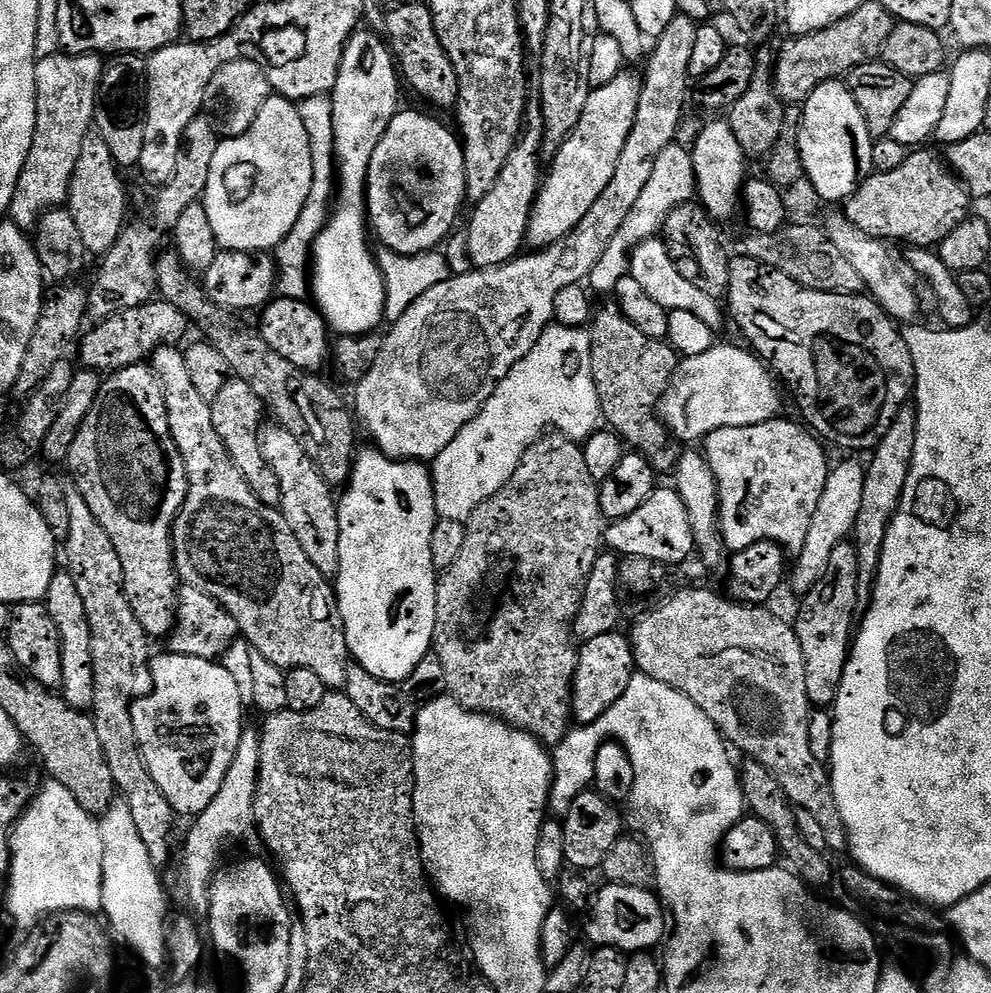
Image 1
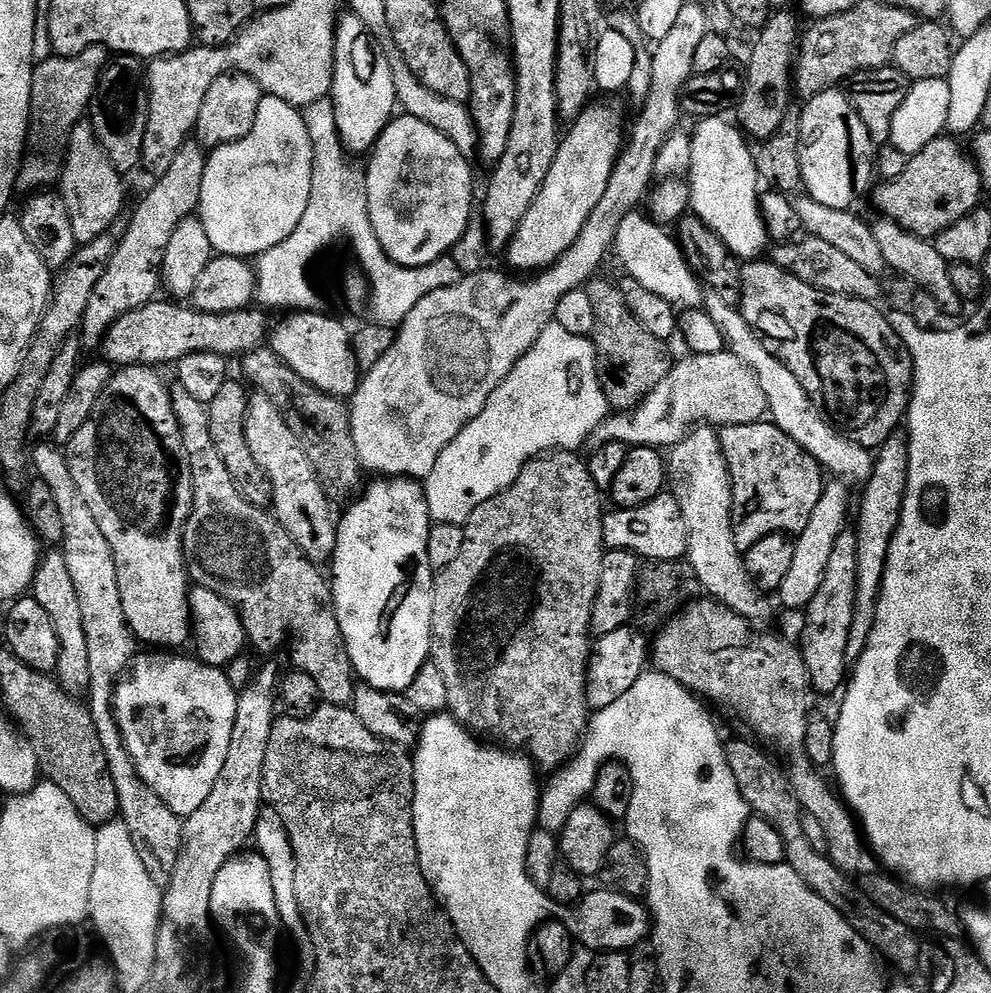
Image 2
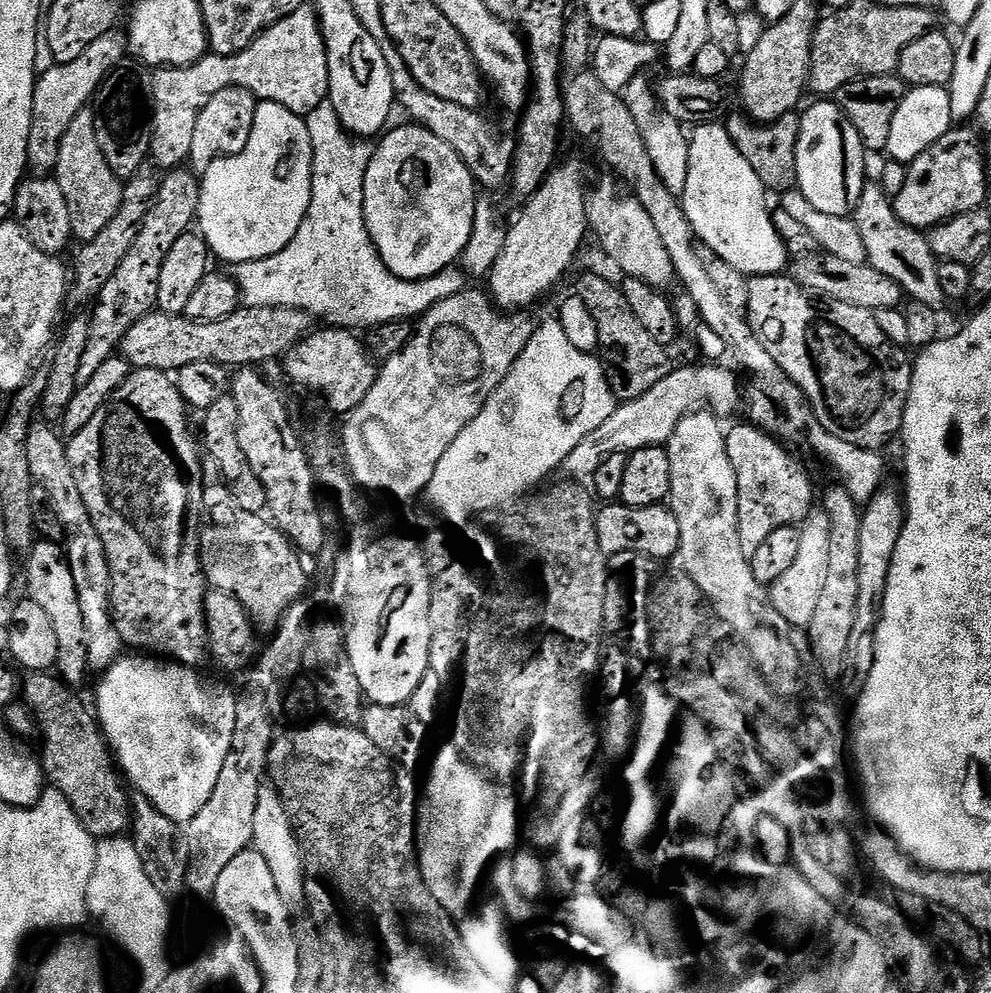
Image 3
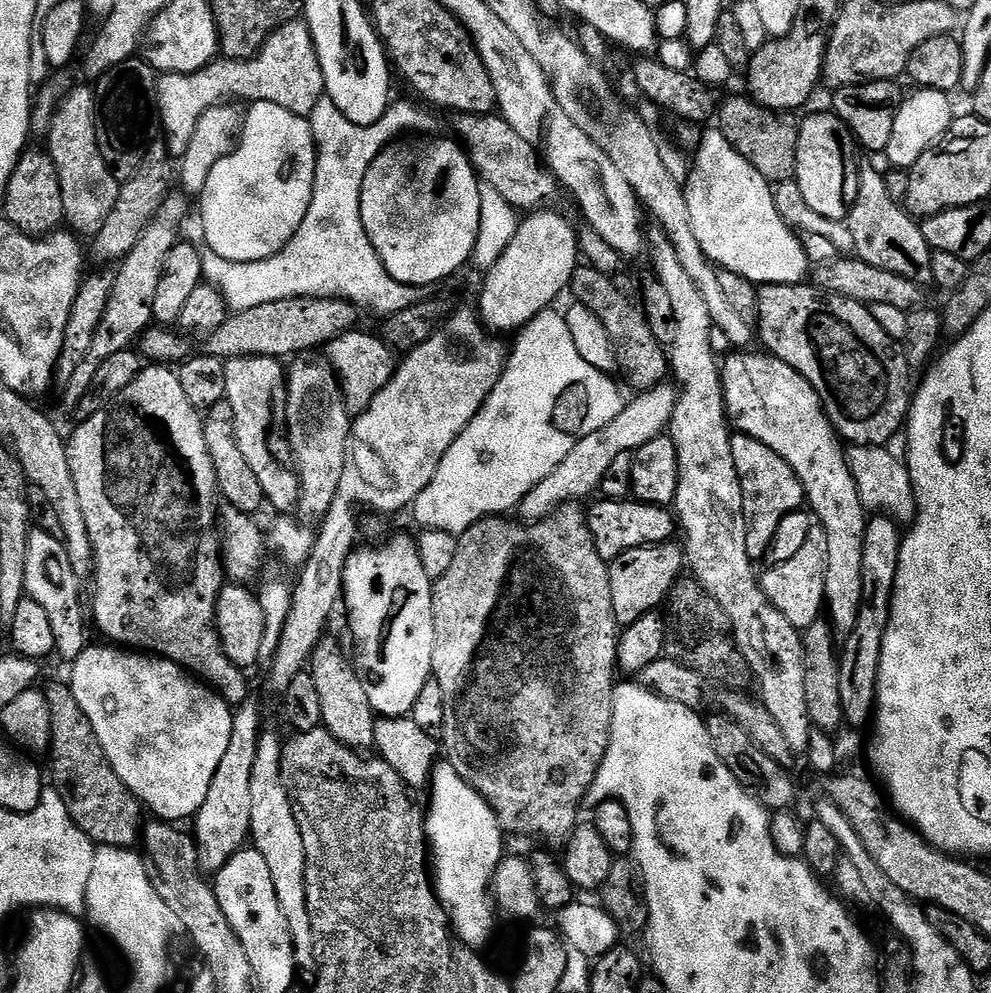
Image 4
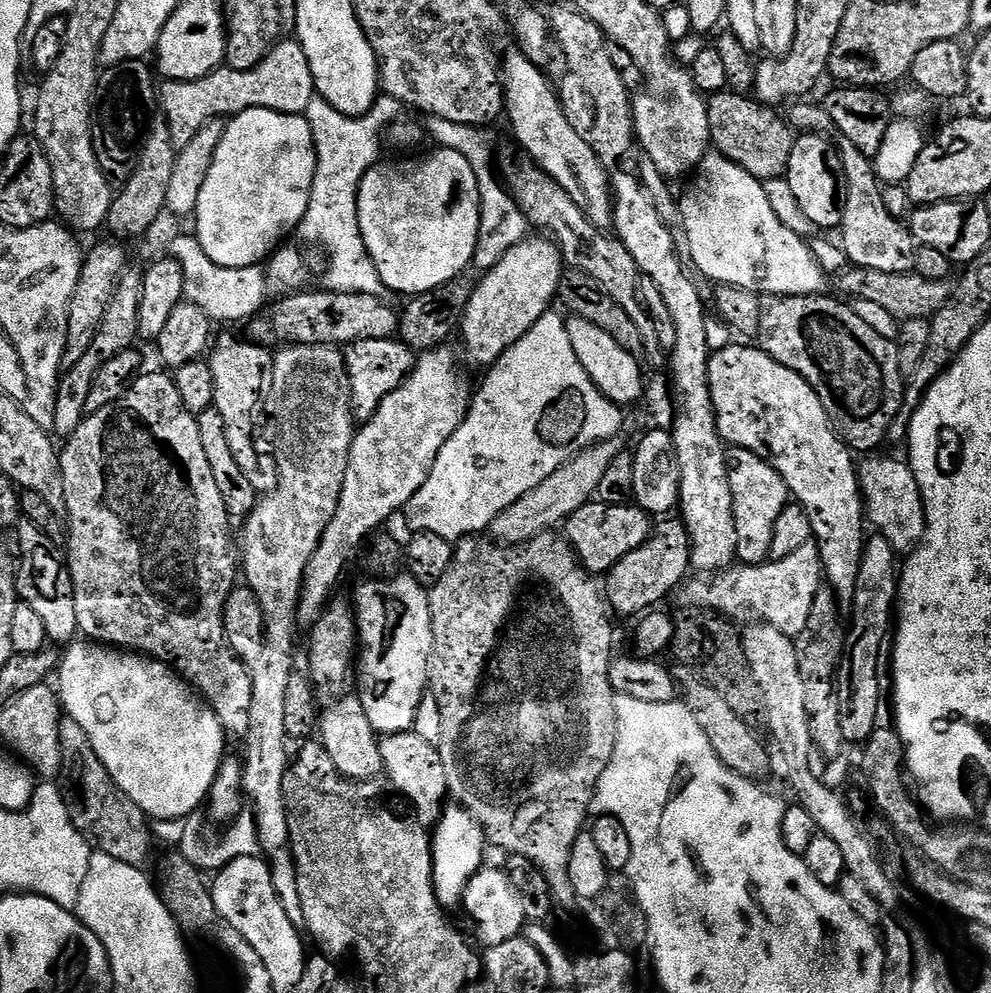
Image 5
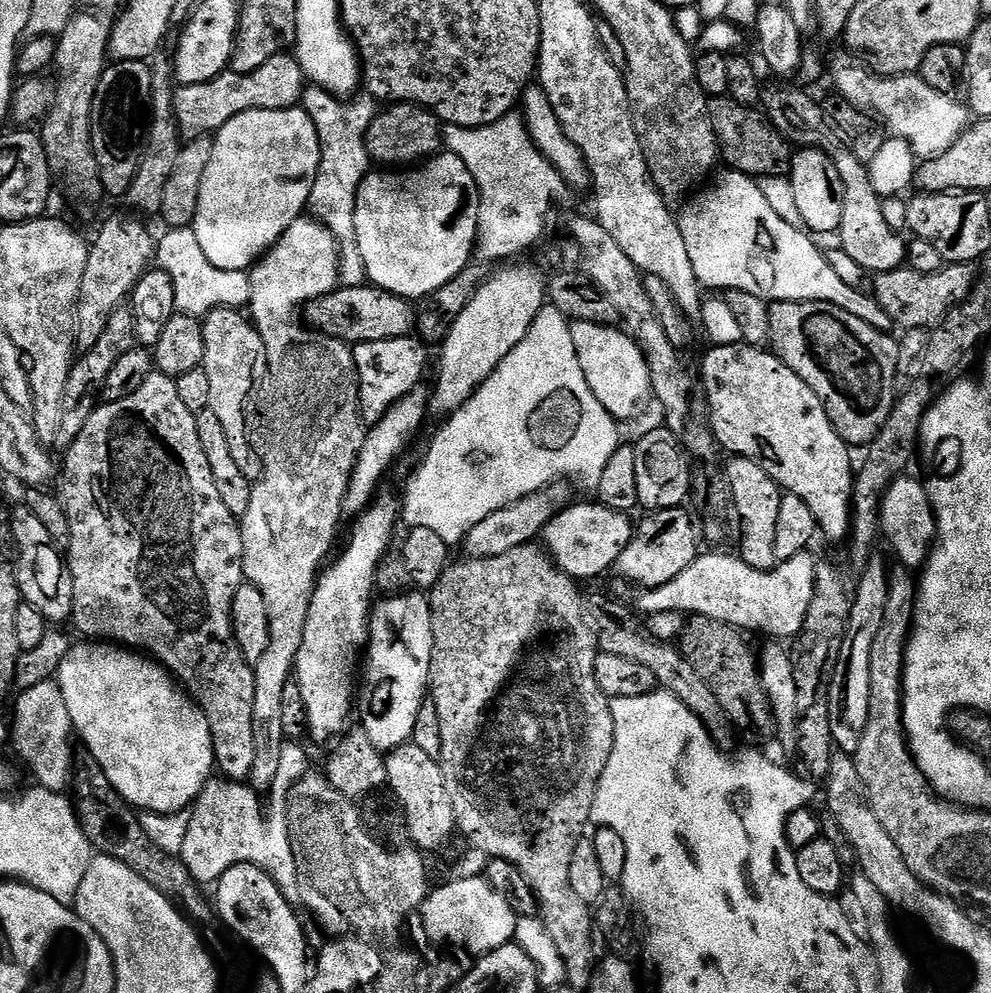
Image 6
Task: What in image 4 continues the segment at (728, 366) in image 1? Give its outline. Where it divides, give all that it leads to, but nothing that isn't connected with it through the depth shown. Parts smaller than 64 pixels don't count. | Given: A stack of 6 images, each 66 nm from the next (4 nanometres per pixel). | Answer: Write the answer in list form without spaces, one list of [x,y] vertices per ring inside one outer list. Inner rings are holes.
[[[661,382],[655,388],[633,395],[636,397],[633,400],[631,397],[625,403],[622,414],[618,414],[614,422],[602,426],[602,430],[594,430],[594,434],[579,440],[574,450],[570,450],[570,454],[566,454],[566,458],[562,458],[562,462],[558,462],[558,466],[554,466],[554,470],[550,470],[550,474],[546,474],[546,478],[542,478],[542,482],[538,482],[538,486],[534,486],[534,490],[530,490],[526,498],[522,498],[518,506],[519,519],[524,522],[535,522],[546,518],[563,504],[583,501],[583,496],[595,493],[599,489],[602,474],[606,474],[607,467],[614,462],[614,458],[618,458],[618,454],[633,453],[646,442],[661,435],[671,425],[672,415],[676,409],[678,392],[671,383],[669,384]]]

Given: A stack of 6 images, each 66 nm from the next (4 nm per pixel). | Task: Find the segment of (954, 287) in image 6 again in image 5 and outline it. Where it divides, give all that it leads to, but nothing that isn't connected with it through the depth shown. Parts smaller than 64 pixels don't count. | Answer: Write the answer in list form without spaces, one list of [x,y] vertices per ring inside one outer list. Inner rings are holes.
[[[849,266],[839,273],[838,280],[845,297],[852,296],[848,298],[853,301],[879,302],[895,320],[901,322],[908,319],[929,319],[952,298],[953,285],[948,280],[922,278],[914,270],[886,274],[886,270]]]

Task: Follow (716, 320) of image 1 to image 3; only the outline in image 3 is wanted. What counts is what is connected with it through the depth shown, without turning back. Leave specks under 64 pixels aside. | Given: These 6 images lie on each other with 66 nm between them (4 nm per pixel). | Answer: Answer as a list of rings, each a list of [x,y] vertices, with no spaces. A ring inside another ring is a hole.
[[[600,180],[596,189],[588,192],[588,226],[600,239],[604,252],[621,268],[624,276],[633,276],[650,286],[664,290],[667,284],[677,279],[676,270],[662,244],[658,230],[654,230],[654,221],[650,214],[631,194],[620,196],[616,189],[617,181]]]

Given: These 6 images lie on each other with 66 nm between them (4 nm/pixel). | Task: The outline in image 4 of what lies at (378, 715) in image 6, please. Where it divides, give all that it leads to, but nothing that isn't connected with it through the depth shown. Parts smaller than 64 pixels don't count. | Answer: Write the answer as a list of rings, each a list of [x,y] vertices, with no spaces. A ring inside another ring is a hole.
[[[393,535],[375,546],[353,551],[344,566],[343,607],[348,607],[348,628],[356,643],[354,667],[370,698],[372,711],[381,717],[407,716],[411,713],[422,686],[432,676],[432,647],[434,646],[434,618],[432,617],[433,580],[422,570],[416,553],[416,540]]]

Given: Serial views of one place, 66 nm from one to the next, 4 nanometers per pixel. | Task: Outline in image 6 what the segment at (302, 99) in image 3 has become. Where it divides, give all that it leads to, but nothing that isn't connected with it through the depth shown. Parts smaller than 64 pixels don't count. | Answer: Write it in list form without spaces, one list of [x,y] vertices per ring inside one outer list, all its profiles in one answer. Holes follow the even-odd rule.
[[[292,54],[270,58],[266,66],[250,74],[226,70],[210,82],[186,84],[175,89],[176,125],[180,127],[180,135],[185,141],[212,136],[219,132],[222,126],[226,126],[230,118],[238,118],[238,114],[246,114],[250,110],[297,107],[301,103],[305,87],[304,71]]]

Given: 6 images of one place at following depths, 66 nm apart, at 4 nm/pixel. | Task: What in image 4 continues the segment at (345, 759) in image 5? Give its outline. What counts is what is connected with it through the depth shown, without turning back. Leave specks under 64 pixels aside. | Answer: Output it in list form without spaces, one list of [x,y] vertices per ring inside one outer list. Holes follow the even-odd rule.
[[[325,635],[312,652],[310,671],[314,678],[314,686],[318,686],[318,698],[322,702],[322,727],[335,740],[348,748],[368,750],[374,745],[374,726],[378,719],[372,711],[370,698],[366,698],[366,690],[362,690],[362,682],[358,678],[353,661],[344,653],[344,648],[332,637]]]

